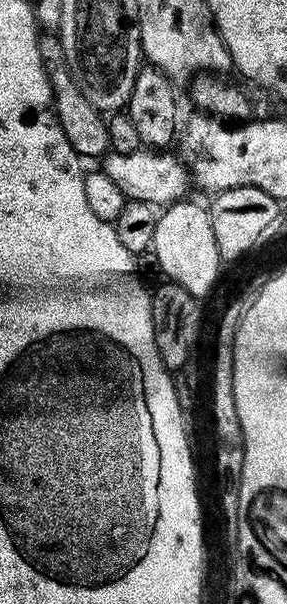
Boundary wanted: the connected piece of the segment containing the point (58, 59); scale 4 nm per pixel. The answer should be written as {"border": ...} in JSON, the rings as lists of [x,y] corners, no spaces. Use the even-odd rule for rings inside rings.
{"border":[[[53,31],[42,32],[37,38],[37,46],[39,59],[43,63],[51,87],[57,122],[61,124],[63,135],[67,135],[67,143],[71,143],[71,147],[82,159],[104,158],[105,154],[110,152],[109,127],[106,118],[91,104],[87,95],[83,95],[79,83],[71,75],[71,67],[67,63],[67,55],[61,46],[60,36]]]}

